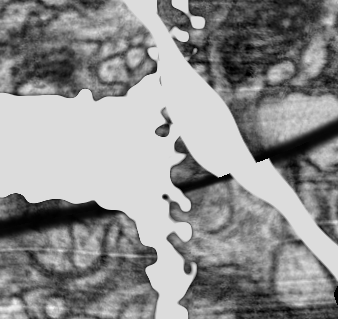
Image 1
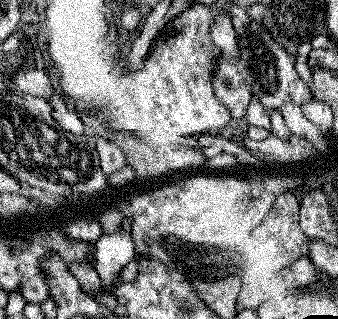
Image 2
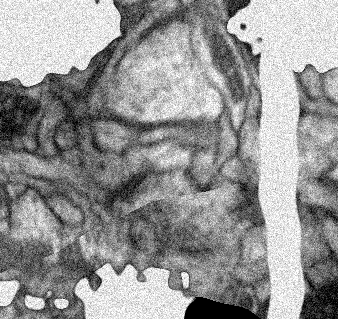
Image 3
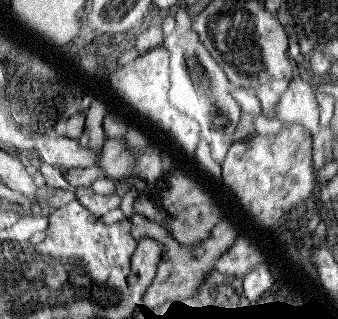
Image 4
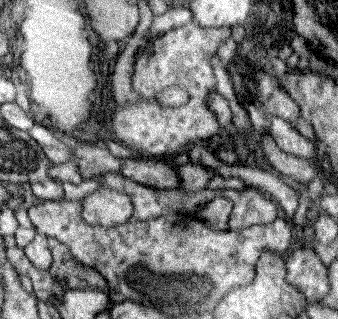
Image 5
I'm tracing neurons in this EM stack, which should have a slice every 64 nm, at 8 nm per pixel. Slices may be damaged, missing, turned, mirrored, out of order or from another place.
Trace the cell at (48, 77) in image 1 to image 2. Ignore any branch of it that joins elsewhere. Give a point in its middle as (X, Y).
(113, 252)

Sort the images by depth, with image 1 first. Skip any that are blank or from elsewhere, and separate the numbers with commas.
1, 5, 2, 3, 4

